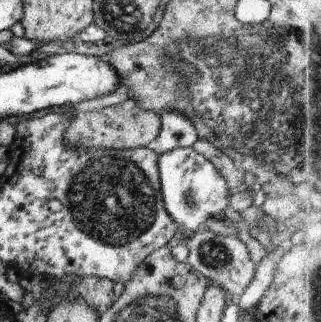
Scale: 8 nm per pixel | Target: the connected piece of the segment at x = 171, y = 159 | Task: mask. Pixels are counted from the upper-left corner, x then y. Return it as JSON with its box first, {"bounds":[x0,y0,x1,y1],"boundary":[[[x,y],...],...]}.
{"bounds":[157,146,231,237],"boundary":[[[190,146],[165,151],[158,156],[157,162],[166,211],[172,216],[178,225],[178,230],[185,237],[200,230],[210,216],[224,220],[224,211],[228,207],[228,194],[231,190],[226,186],[221,173],[206,156]]]}

